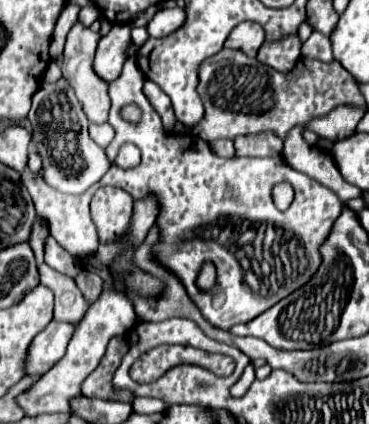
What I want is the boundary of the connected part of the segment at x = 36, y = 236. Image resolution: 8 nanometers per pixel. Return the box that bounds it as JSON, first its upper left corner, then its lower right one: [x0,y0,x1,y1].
[29,215,49,265]

